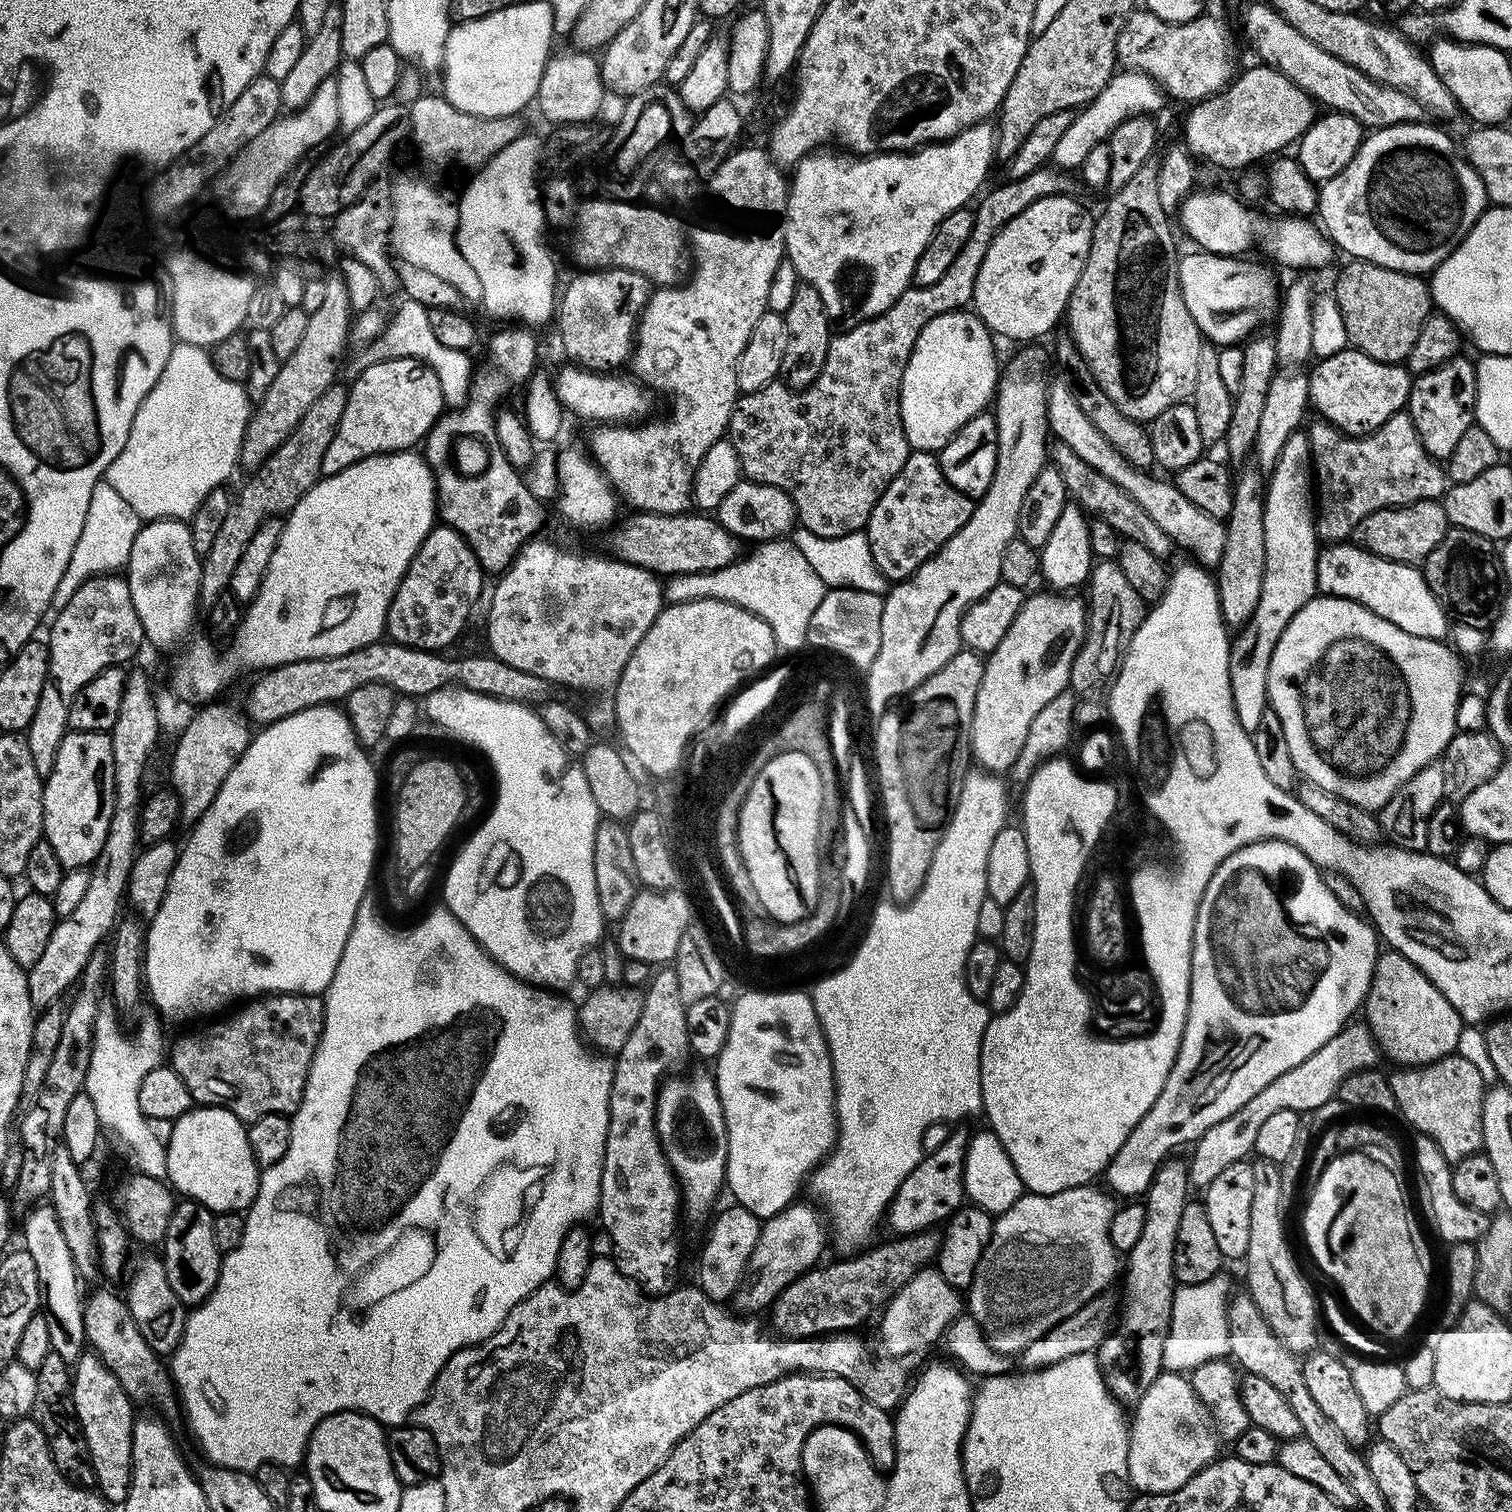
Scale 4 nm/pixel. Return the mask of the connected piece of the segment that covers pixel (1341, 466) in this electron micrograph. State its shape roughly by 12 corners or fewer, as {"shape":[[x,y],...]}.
{"shape":[[1407,411],[1369,436],[1309,423],[1316,534],[1440,500],[1446,472]]}

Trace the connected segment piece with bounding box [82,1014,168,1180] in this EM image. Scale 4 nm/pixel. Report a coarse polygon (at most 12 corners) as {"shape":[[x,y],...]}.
{"shape":[[96,1019],[82,1091],[141,1176],[164,1180],[168,1149],[138,1106],[162,1064],[161,1021],[124,1036]]}

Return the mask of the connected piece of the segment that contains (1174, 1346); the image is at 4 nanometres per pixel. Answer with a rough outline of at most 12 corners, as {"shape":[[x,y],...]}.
{"shape":[[1227,1275],[1181,1284],[1169,1372],[1229,1355]]}

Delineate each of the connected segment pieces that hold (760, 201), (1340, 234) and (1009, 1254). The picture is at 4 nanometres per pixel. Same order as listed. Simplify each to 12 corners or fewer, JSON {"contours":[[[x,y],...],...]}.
{"contours":[[[740,146],[706,185],[690,279],[660,286],[630,372],[665,420],[596,426],[633,509],[693,507],[736,363],[786,259],[789,181]],[[1428,123],[1369,131],[1319,185],[1345,257],[1431,273],[1489,207]],[[1103,1187],[1025,1194],[966,1289],[1023,1352],[1115,1278]]]}

